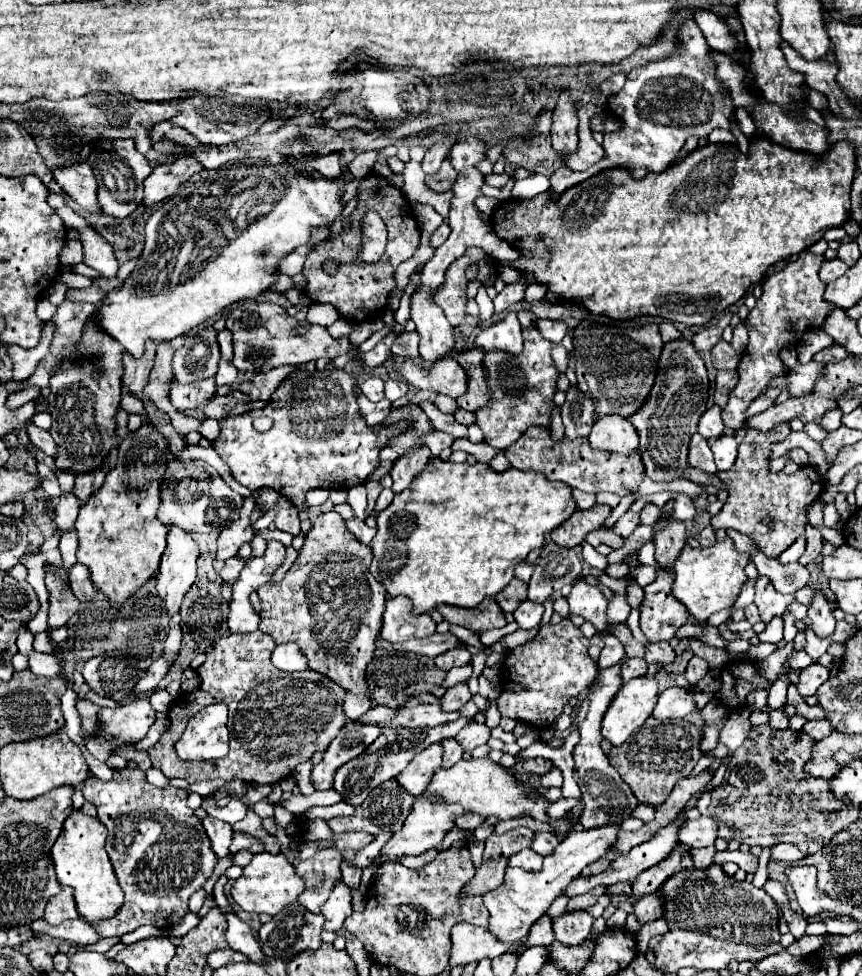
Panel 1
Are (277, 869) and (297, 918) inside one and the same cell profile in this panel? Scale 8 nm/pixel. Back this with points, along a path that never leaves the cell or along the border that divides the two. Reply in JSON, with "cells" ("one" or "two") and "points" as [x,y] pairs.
{"cells":"two","points":[[291,905],[297,901]]}

